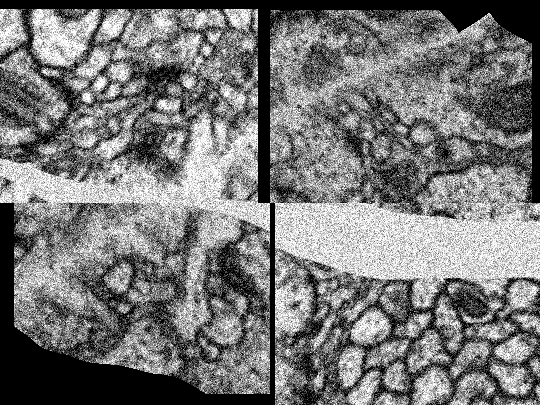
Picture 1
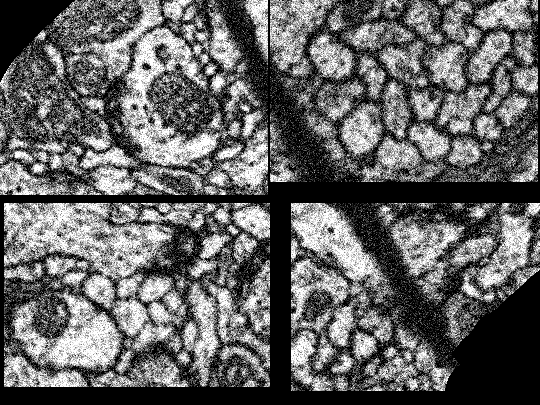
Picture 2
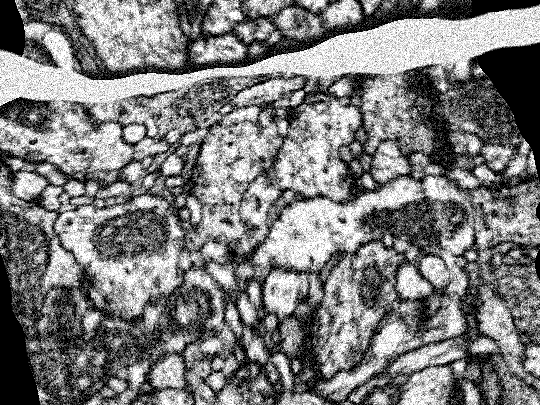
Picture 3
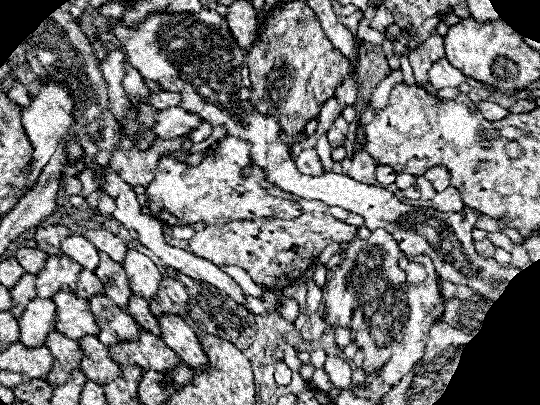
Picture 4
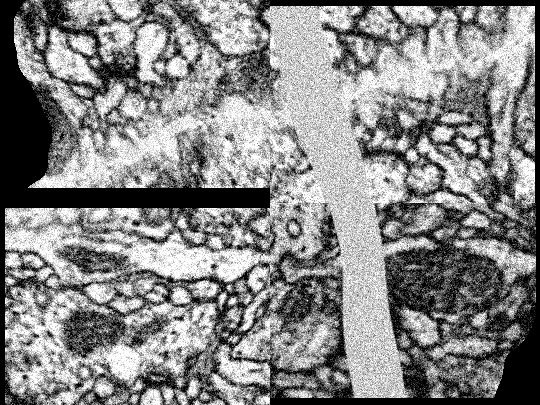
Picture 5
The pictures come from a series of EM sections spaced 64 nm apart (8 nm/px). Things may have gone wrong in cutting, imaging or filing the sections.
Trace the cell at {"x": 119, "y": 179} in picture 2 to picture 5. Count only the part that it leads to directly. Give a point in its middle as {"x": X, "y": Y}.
{"x": 101, "y": 291}

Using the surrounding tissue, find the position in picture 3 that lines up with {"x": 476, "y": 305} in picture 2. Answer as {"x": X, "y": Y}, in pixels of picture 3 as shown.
{"x": 471, "y": 91}

